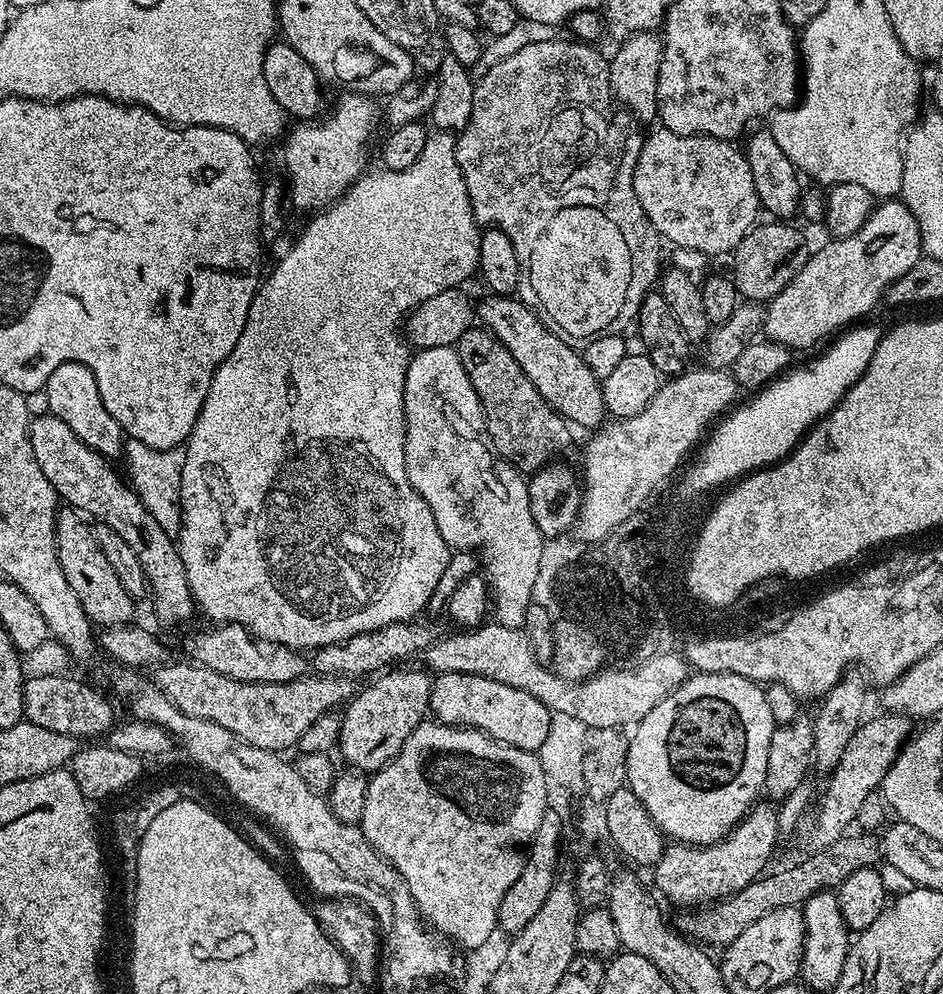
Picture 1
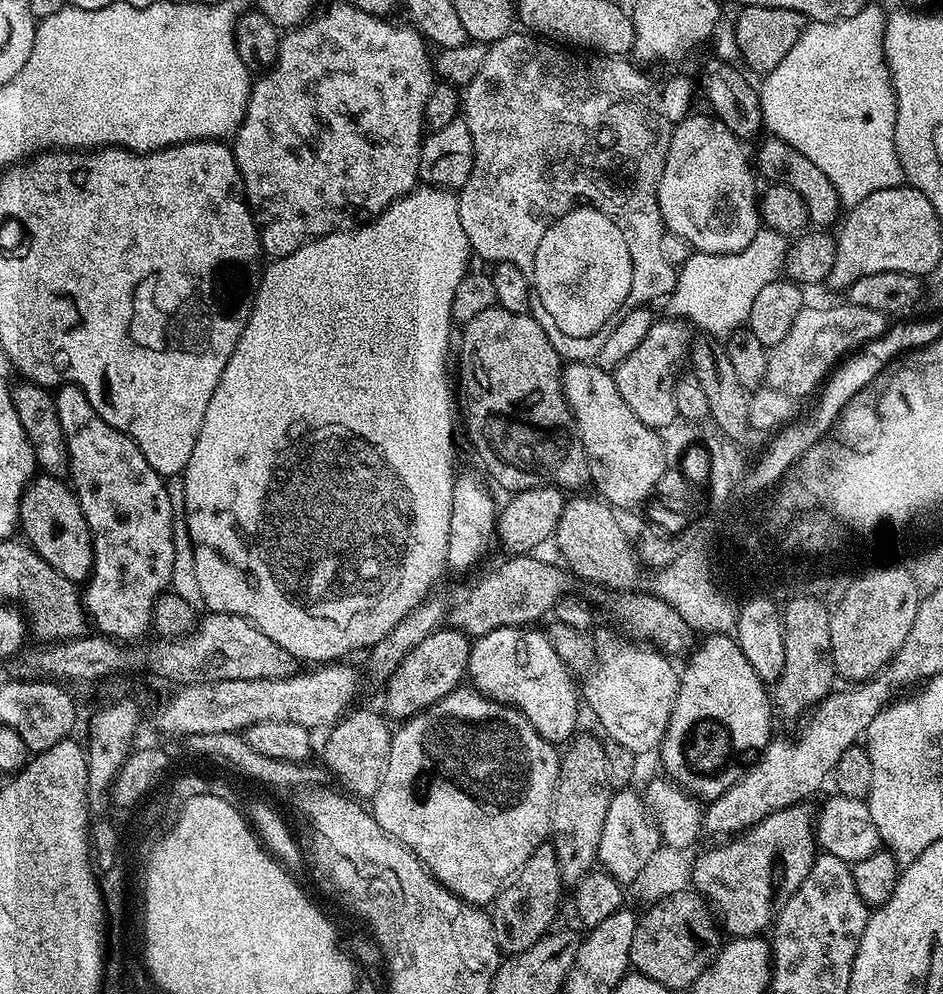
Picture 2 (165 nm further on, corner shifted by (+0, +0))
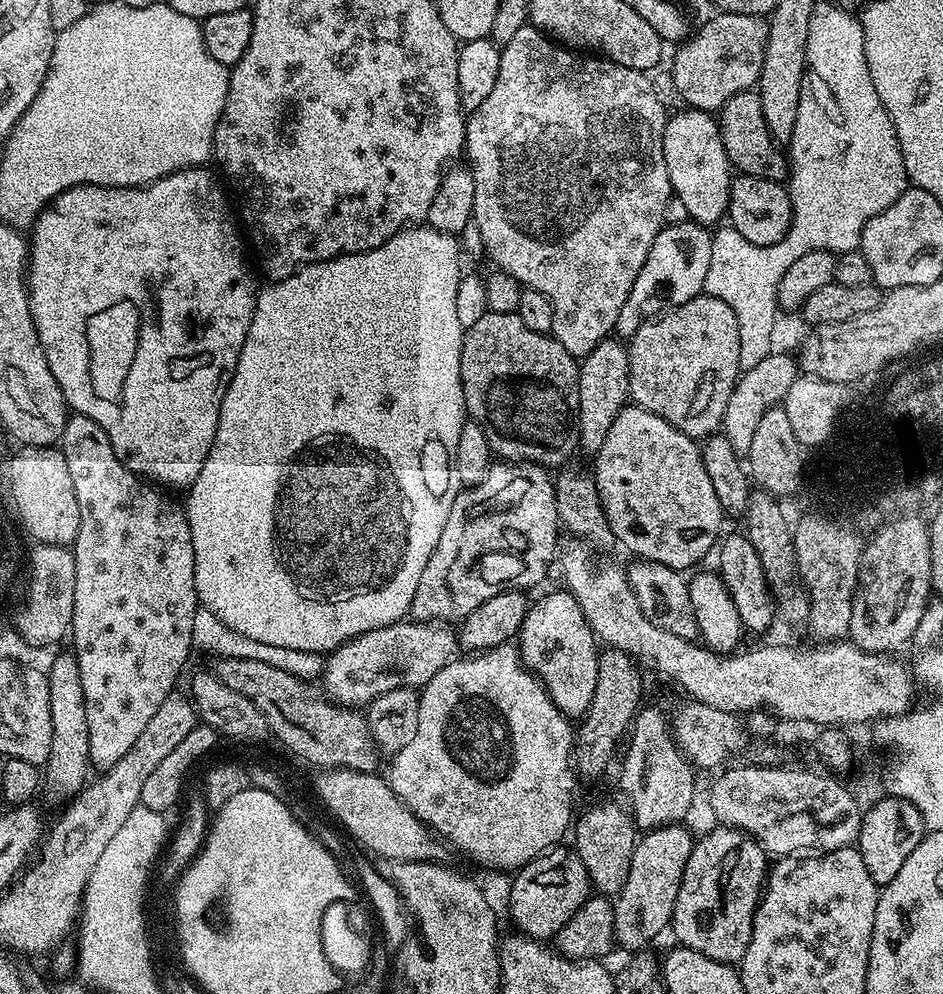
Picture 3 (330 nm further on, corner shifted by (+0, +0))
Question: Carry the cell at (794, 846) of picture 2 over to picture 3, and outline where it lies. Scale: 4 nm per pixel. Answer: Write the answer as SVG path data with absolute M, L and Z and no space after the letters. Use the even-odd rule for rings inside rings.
M717 826L703 833L692 845L692 853L678 886L678 898L674 902L670 925L670 932L676 935L675 943L698 950L698 954L706 954L706 958L714 958L723 964L739 965L746 954L746 946L750 946L752 919L760 905L760 894L769 867L770 860L763 845L743 829Z

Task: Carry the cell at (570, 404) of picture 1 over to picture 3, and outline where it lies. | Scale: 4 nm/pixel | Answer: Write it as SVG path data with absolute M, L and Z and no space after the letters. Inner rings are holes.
M625 406L618 418L610 422L610 430L606 430L606 436L602 446L595 452L594 460L596 489L600 495L600 505L604 507L608 519L608 528L617 541L620 539L633 552L633 557L658 562L677 570L688 570L691 564L698 563L711 548L713 551L721 535L720 522L725 519L726 513L714 494L713 483L703 466L701 447L693 437L658 418L658 414L650 414L650 410Z

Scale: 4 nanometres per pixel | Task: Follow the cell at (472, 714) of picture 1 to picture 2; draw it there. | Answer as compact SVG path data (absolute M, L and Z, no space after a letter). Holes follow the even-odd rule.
M536 626L499 628L490 630L490 634L485 636L475 637L467 679L471 687L482 695L511 708L519 708L542 738L551 744L564 746L577 735L582 697L565 657L554 650L547 631L540 629L539 632L538 629Z

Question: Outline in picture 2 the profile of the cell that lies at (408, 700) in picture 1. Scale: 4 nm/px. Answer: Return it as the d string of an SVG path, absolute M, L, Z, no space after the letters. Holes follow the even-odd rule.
M441 626L430 634L430 638L422 638L422 642L418 642L418 646L414 646L414 650L402 658L398 670L394 670L384 685L383 711L393 721L403 722L409 716L417 716L431 704L437 704L443 696L449 696L455 688L465 683L471 650L472 640L451 626Z

